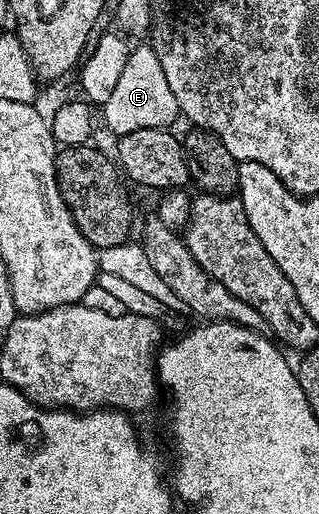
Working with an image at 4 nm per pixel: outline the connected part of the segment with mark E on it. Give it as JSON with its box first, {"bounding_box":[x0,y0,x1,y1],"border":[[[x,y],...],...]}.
{"bounding_box":[101,45,182,136],"border":[[[152,45],[135,46],[130,51],[119,81],[107,103],[101,106],[101,112],[103,112],[106,129],[118,136],[145,127],[168,129],[177,118],[180,119],[182,113],[178,100],[168,87],[162,64],[159,63]]]}

